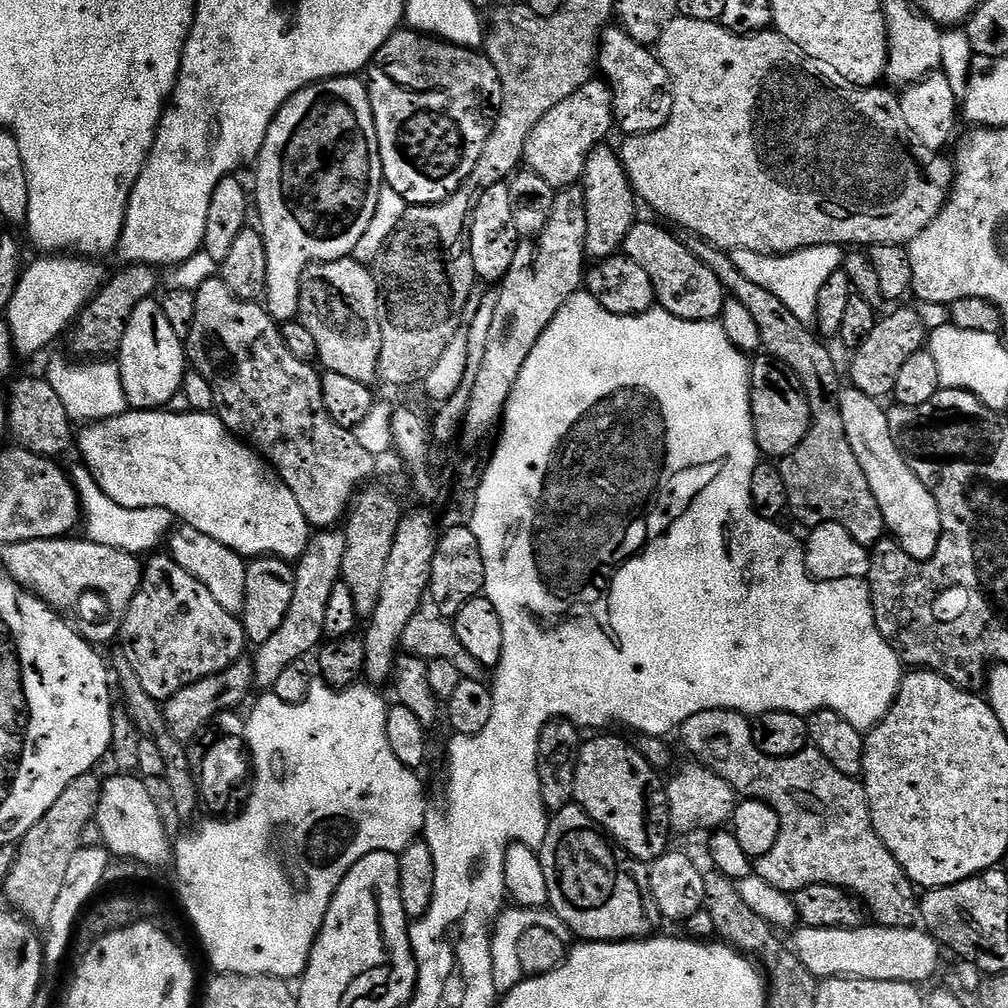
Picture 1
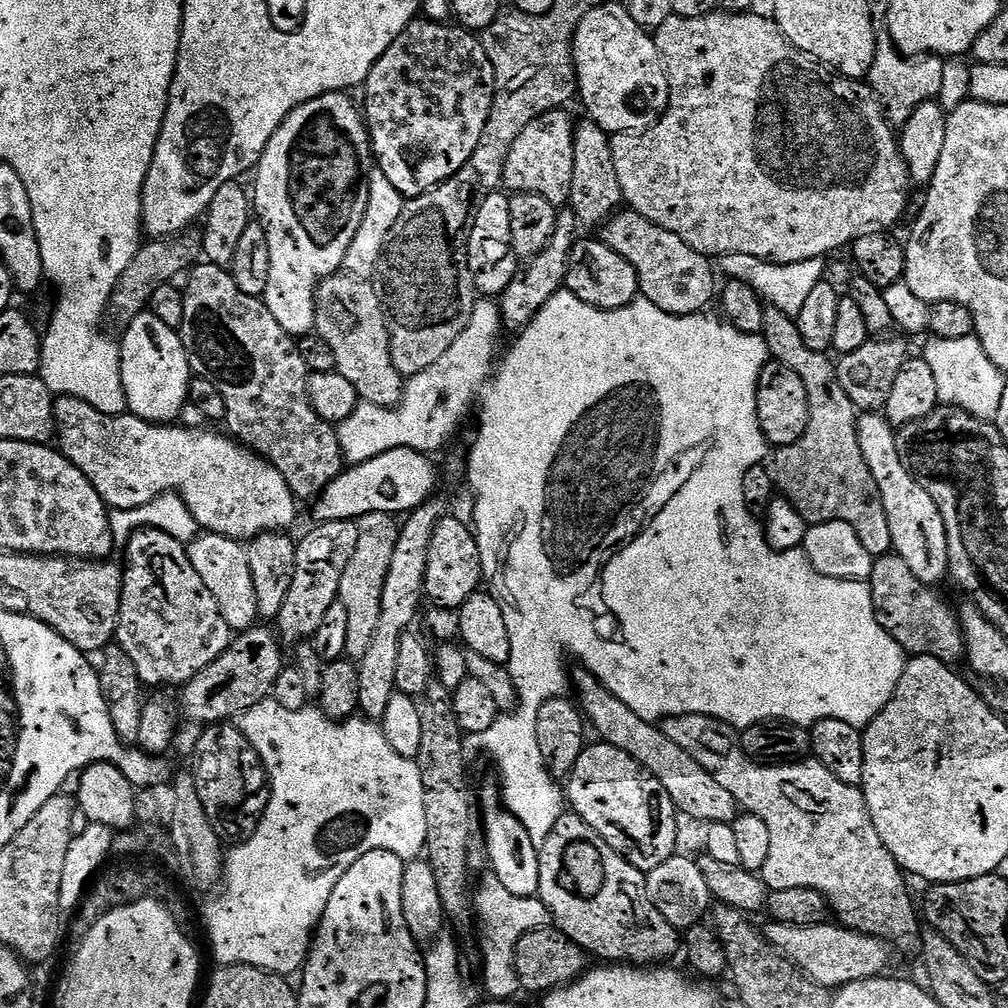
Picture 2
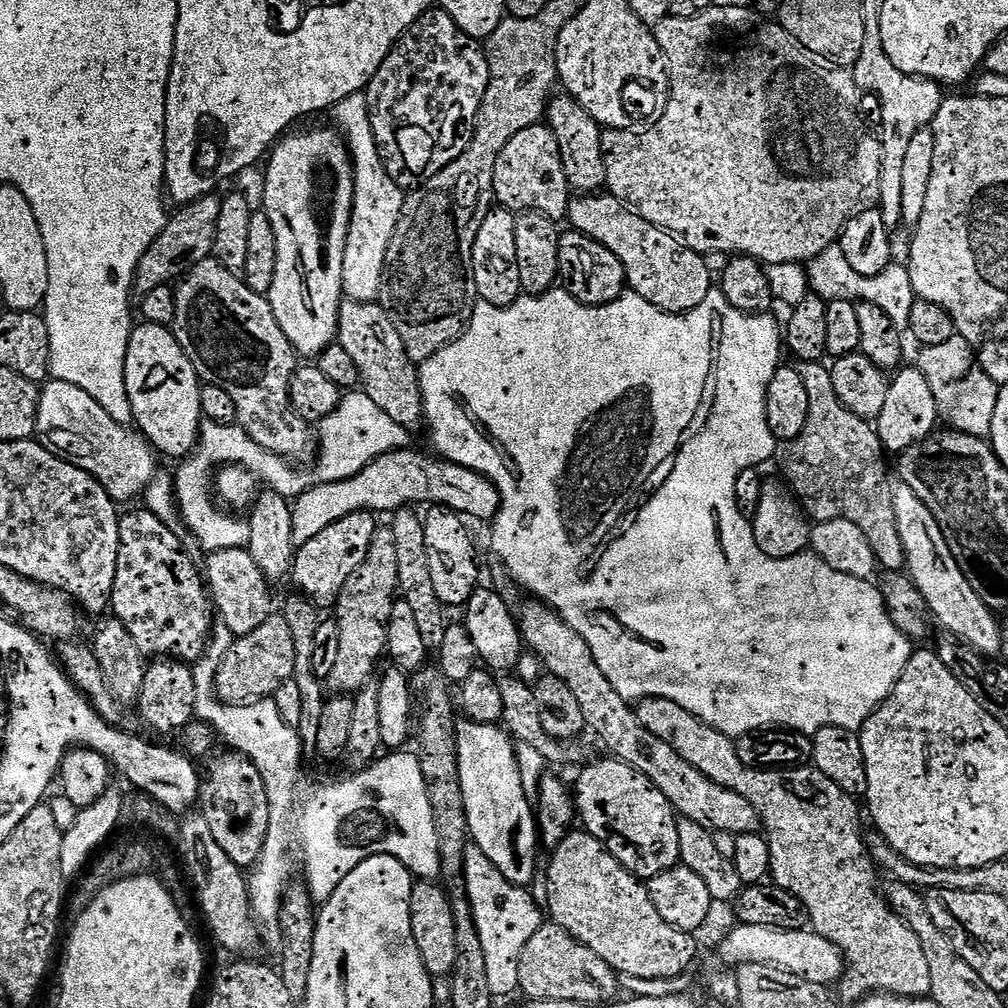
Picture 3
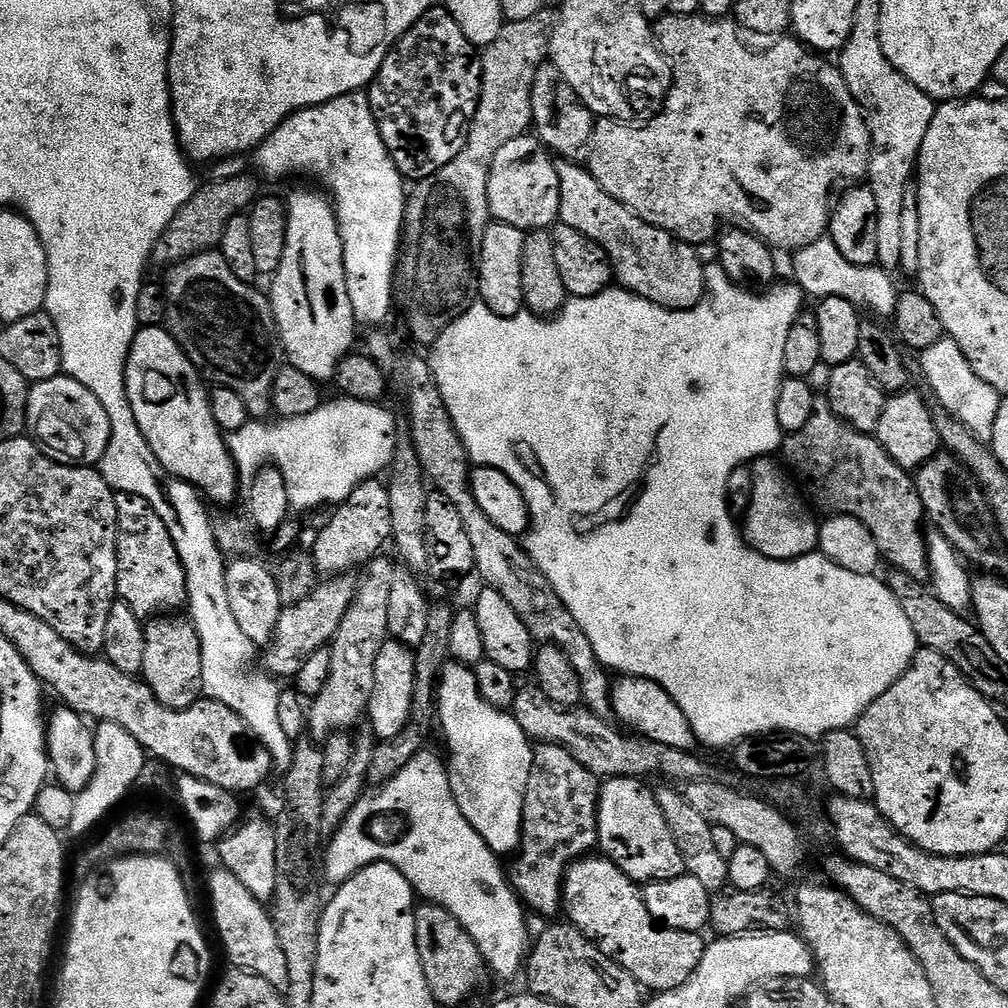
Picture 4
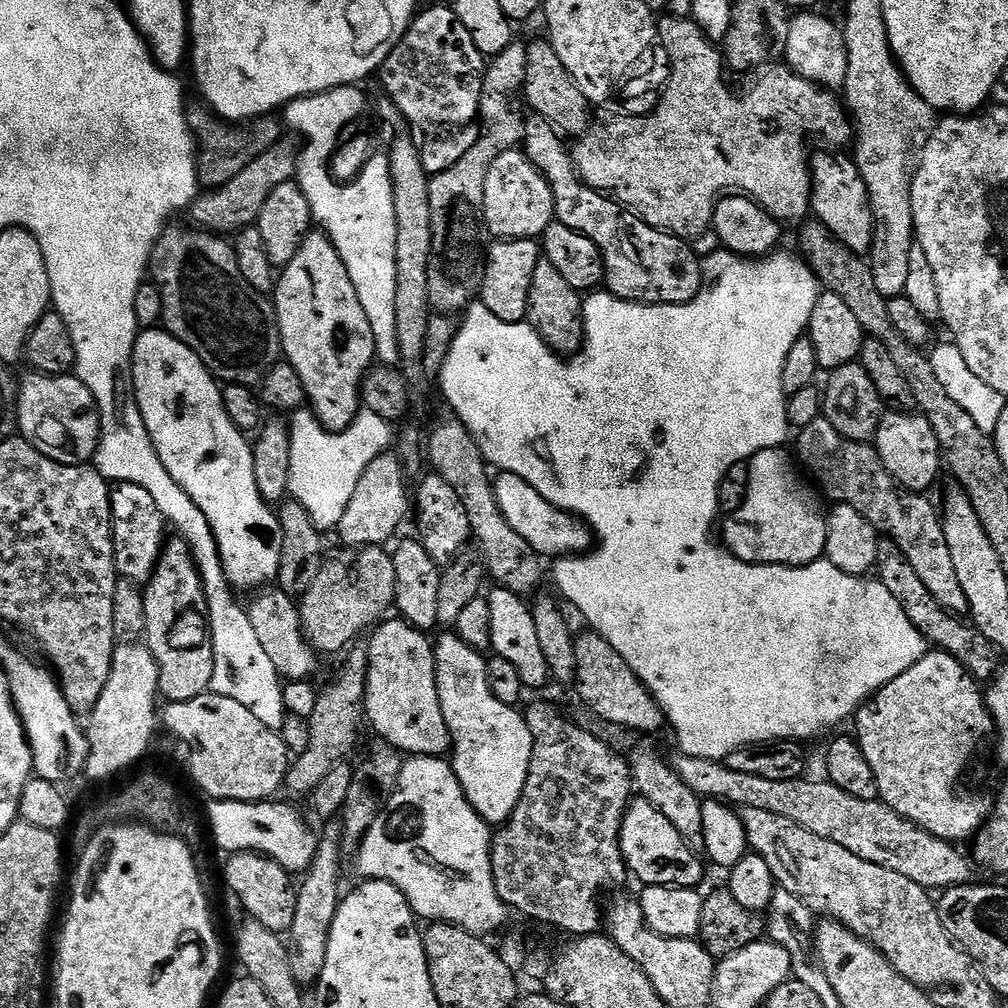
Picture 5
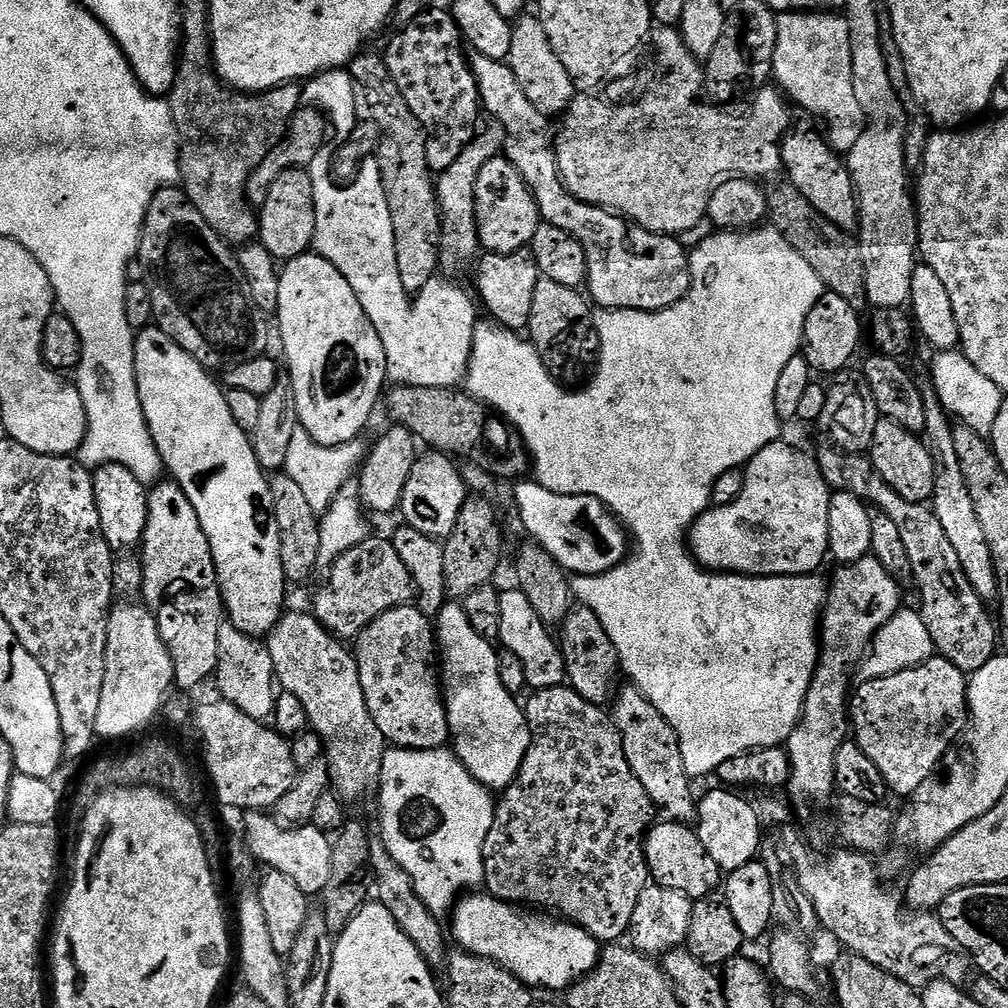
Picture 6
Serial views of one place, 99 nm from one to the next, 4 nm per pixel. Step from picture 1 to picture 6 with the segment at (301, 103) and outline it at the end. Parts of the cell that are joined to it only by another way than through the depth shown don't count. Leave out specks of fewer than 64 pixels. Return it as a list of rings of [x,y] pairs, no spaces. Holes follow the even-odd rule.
[[[309,250],[283,265],[274,295],[276,316],[280,319],[280,344],[284,347],[283,363],[294,386],[301,428],[322,446],[349,444],[371,422],[376,403],[381,403],[386,392],[388,363],[378,330],[374,330],[370,318],[366,318],[366,310],[362,310],[362,302],[358,302],[358,294],[354,294],[350,282],[346,282],[336,267],[326,262],[326,258],[317,256],[315,251]]]

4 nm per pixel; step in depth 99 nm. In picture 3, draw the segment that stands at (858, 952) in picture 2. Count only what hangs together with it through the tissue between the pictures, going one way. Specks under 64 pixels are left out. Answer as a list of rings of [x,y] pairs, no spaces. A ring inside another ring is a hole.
[[[737,923],[736,929],[720,944],[719,958],[725,965],[770,964],[801,976],[807,984],[832,986],[844,975],[844,954],[834,942],[822,938],[817,932],[805,930],[778,930],[766,926],[750,926]]]

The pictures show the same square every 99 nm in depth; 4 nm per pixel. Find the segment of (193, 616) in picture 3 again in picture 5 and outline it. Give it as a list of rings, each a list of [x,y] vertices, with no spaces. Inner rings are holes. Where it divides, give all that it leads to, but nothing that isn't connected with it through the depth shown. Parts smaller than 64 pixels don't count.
[[[134,482],[117,483],[112,493],[112,541],[114,542],[114,558],[116,571],[125,580],[146,582],[156,569],[160,560],[160,552],[164,549],[166,521],[162,510],[154,503],[154,498],[142,486],[134,486]]]

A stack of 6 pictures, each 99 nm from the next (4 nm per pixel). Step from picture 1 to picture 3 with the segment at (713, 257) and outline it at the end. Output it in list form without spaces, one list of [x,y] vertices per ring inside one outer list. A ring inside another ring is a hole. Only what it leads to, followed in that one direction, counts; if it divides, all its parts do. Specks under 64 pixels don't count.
[[[800,362],[795,365],[798,374],[802,374],[802,383],[806,385],[806,395],[810,398],[810,418],[806,422],[806,430],[798,434],[798,438],[783,441],[777,447],[774,464],[780,467],[779,475],[783,483],[792,490],[792,495],[800,501],[800,507],[807,512],[816,524],[831,520],[849,520],[866,534],[866,542],[870,542],[870,550],[874,550],[881,569],[888,572],[900,572],[905,567],[904,546],[896,525],[894,510],[894,484],[888,481],[888,464],[884,443],[881,442],[875,427],[858,414],[846,410],[834,394],[834,378],[831,371],[820,362]]]

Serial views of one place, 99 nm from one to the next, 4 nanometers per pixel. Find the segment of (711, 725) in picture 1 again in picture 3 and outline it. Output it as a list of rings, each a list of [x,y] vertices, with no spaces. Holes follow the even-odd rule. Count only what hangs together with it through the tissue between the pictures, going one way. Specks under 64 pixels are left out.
[[[646,698],[639,701],[635,705],[635,709],[638,722],[642,722],[642,726],[646,726],[646,730],[650,730],[650,734],[655,734],[657,738],[662,738],[662,742],[667,742],[669,746],[674,746],[674,750],[678,750],[678,754],[682,754],[682,758],[686,758],[686,762],[690,762],[690,766],[694,766],[694,770],[702,770],[702,774],[706,774],[706,778],[710,778],[710,782],[718,782],[726,790],[734,790],[738,794],[742,794],[742,798],[746,798],[746,802],[750,802],[750,806],[754,806],[758,810],[760,821],[763,829],[766,831],[768,845],[770,846],[771,883],[777,884],[782,890],[790,890],[790,894],[794,894],[794,898],[798,898],[802,902],[802,906],[806,906],[811,931],[817,932],[819,936],[826,938],[830,942],[834,942],[834,946],[838,946],[840,952],[844,954],[846,967],[844,975],[838,981],[838,989],[840,988],[838,996],[841,1001],[847,1002],[849,1000],[849,1002],[855,1002],[873,994],[914,996],[917,998],[928,998],[933,995],[930,962],[928,961],[926,950],[922,946],[918,934],[914,934],[914,930],[909,924],[888,905],[885,893],[882,891],[882,884],[880,888],[879,882],[876,881],[878,869],[875,862],[872,861],[872,855],[868,852],[866,831],[864,832],[863,826],[860,825],[862,808],[861,805],[860,808],[856,805],[859,804],[857,797],[846,794],[846,790],[842,790],[842,786],[838,786],[838,782],[830,782],[830,778],[826,778],[826,774],[822,774],[814,766],[757,768],[742,762],[742,758],[738,758],[736,741],[733,737],[722,734],[714,726],[702,722],[694,714],[690,714],[690,710],[682,710],[682,706],[678,706],[678,702],[670,702],[670,698]]]

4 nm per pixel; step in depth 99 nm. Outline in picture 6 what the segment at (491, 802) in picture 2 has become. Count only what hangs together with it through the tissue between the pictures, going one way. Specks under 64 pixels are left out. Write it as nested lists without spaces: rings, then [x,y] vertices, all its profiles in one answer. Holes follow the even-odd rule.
[[[445,603],[443,610],[434,617],[436,642],[438,645],[438,664],[442,669],[442,688],[444,705],[448,707],[448,731],[450,744],[457,758],[464,763],[466,770],[489,790],[509,788],[520,773],[526,750],[532,741],[528,729],[528,720],[524,710],[513,693],[502,686],[502,678],[498,678],[498,652],[493,641],[482,638],[474,626],[470,626],[470,618],[466,618],[463,603]]]

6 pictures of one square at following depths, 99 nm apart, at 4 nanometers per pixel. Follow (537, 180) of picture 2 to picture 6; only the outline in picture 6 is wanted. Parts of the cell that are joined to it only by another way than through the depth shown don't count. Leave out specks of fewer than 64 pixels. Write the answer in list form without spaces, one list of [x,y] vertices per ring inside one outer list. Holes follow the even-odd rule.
[[[503,155],[496,156],[478,174],[476,187],[476,221],[480,246],[485,253],[510,254],[523,252],[534,238],[534,230],[541,224],[540,211],[526,186],[522,174]]]

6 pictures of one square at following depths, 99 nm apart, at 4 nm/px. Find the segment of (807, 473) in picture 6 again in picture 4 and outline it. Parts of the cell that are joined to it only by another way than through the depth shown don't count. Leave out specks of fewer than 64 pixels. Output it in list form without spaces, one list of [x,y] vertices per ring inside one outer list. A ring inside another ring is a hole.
[[[761,458],[751,465],[754,494],[746,513],[748,521],[742,524],[746,539],[766,558],[796,560],[800,556],[811,556],[820,542],[820,524],[812,517],[809,501],[800,500],[802,492],[797,481],[789,475],[783,463],[775,464],[774,461],[772,458]]]

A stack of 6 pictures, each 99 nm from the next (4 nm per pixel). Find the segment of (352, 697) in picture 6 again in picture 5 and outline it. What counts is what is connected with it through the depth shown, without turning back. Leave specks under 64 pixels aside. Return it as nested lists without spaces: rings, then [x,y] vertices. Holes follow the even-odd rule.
[[[268,586],[257,591],[246,612],[246,618],[252,627],[255,643],[264,651],[269,660],[271,671],[285,681],[313,679],[312,675],[320,668],[321,657],[309,641],[304,639],[304,627],[300,621],[300,610],[297,601],[280,591],[279,587]]]

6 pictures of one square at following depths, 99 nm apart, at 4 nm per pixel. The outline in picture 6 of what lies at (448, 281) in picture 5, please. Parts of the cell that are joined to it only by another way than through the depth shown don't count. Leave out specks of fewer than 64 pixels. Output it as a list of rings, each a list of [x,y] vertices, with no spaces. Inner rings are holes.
[[[498,126],[481,127],[475,138],[466,145],[452,165],[443,169],[435,181],[435,191],[440,210],[441,242],[439,271],[448,276],[464,276],[473,271],[481,255],[480,235],[476,221],[476,187],[482,166],[504,150],[504,132]]]

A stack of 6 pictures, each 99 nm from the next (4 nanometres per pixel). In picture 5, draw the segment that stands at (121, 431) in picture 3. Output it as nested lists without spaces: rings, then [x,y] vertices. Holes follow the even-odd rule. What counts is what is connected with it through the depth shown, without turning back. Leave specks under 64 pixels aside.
[[[32,372],[24,381],[21,379],[16,398],[16,419],[19,435],[54,462],[88,464],[96,455],[100,444],[100,411],[94,402],[94,394],[90,394],[75,375],[45,376],[42,372]]]

